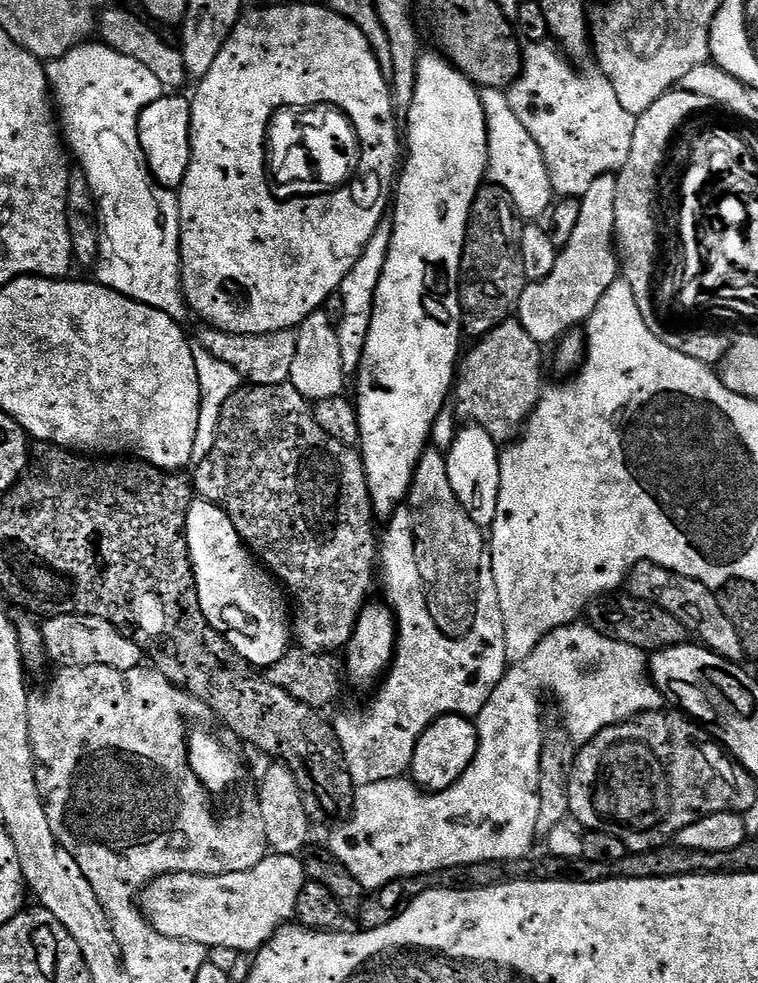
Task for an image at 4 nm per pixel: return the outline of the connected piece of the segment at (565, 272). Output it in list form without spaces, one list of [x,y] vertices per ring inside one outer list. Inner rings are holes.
[[[599,176],[590,185],[590,190],[579,197],[578,226],[574,226],[574,234],[570,234],[567,247],[567,251],[572,252],[572,260],[558,258],[554,270],[546,279],[525,285],[517,304],[516,318],[535,341],[541,344],[555,343],[585,323],[597,308],[602,295],[617,283],[620,271],[614,226],[615,197],[616,176]]]

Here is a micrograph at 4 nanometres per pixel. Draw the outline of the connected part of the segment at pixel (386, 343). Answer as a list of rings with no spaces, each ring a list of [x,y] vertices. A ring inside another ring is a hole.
[[[425,51],[418,62],[414,102],[406,117],[406,159],[398,176],[394,211],[390,216],[390,220],[396,225],[392,228],[388,257],[384,256],[382,260],[370,330],[366,334],[366,346],[358,369],[358,451],[364,457],[368,489],[377,517],[390,515],[399,504],[403,505],[407,501],[418,462],[430,444],[428,435],[431,434],[444,403],[447,400],[449,403],[450,393],[454,388],[458,361],[462,356],[460,263],[464,257],[472,203],[488,174],[486,109],[480,101],[477,85],[466,79],[439,51],[431,51]]]

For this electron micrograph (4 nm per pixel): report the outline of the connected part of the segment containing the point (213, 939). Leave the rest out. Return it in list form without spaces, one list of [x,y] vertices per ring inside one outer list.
[[[265,856],[258,866],[248,872],[231,872],[221,876],[199,876],[189,872],[175,872],[159,876],[141,891],[138,904],[153,929],[166,938],[201,944],[204,948],[228,948],[239,954],[255,954],[266,941],[296,915],[296,907],[306,883],[306,864],[300,856]]]

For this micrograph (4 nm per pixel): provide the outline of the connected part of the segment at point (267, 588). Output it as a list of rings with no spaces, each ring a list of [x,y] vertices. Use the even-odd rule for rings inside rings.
[[[203,498],[193,499],[184,533],[188,539],[198,602],[208,625],[226,638],[230,647],[253,668],[273,668],[290,647],[290,604],[281,585],[252,555],[234,522],[230,522],[219,504]]]

